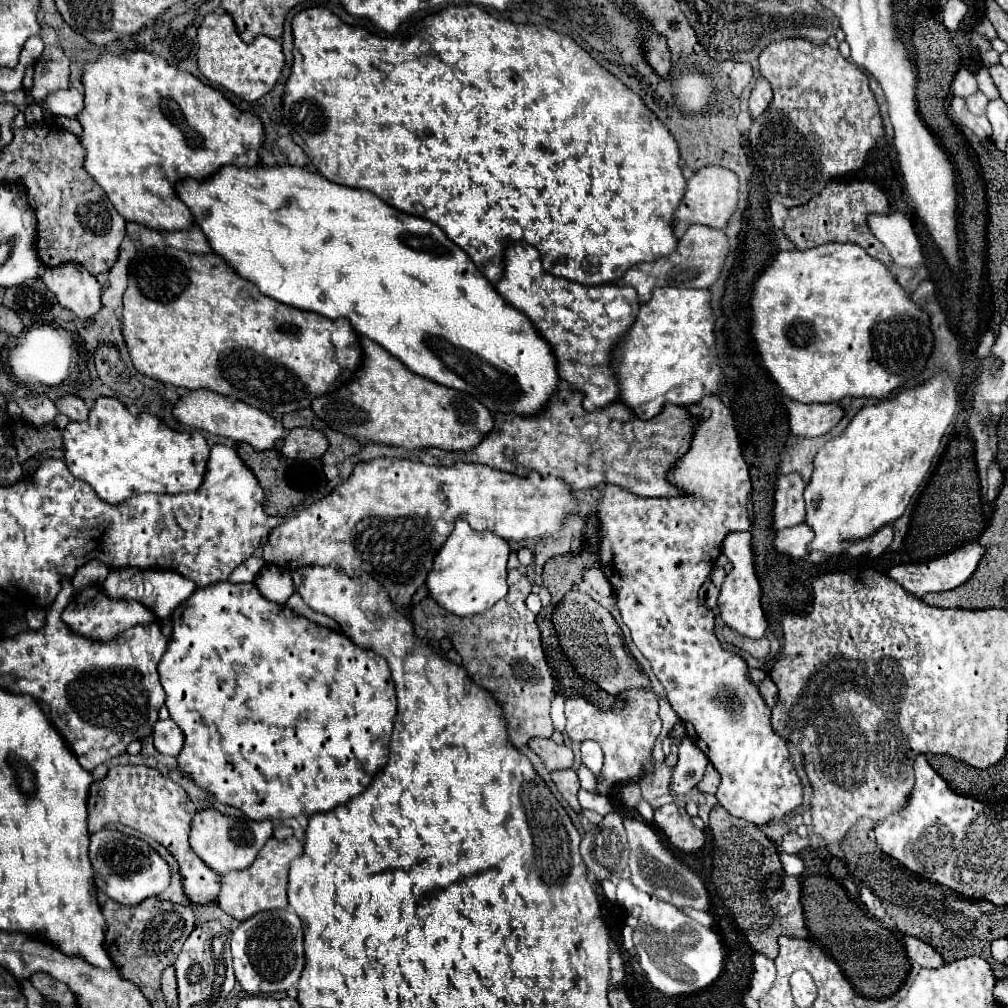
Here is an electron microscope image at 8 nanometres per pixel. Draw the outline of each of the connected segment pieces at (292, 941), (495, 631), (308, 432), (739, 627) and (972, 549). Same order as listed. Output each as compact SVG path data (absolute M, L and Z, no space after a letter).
M292 909L262 911L242 921L230 939L236 981L246 993L288 991L304 969L304 931L302 921Z
M512 569L512 571L508 571L508 587L510 587L510 591L502 601L498 601L492 609L488 609L486 613L480 613L476 617L452 617L450 613L444 613L430 597L426 597L424 601L420 601L420 605L416 605L412 609L412 623L414 623L416 637L420 637L420 639L440 641L442 637L448 637L452 641L452 647L462 657L462 667L466 669L468 677L480 689L486 689L494 697L494 701L500 705L502 717L506 719L508 739L516 749L520 749L532 737L550 737L552 735L554 727L552 727L552 719L550 719L550 701L554 699L554 681L552 681L550 669L546 665L536 617L534 617L534 613L530 613L526 609L526 603L524 603L526 597L530 595L532 585L526 579L526 575L522 575L518 569Z
M296 427L288 431L282 453L290 459L310 461L310 459L320 459L326 453L326 449L328 449L328 439L322 431L314 427Z
M748 531L746 533L730 533L724 539L722 553L732 563L732 571L726 575L726 579L722 583L720 597L718 597L718 609L720 609L724 625L728 625L730 629L734 629L736 633L740 633L744 637L762 639L764 631L766 631L766 619L764 619L764 611L760 607L760 583L754 573L750 539L752 539L752 535Z
M968 543L966 547L962 549L956 549L954 553L946 555L946 557L940 557L940 559L934 559L930 561L928 565L896 565L890 569L890 577L900 583L908 593L916 595L916 597L924 597L926 593L932 593L932 591L950 591L950 589L956 589L958 585L962 585L976 569L980 557L982 557L984 549L978 545L978 543Z

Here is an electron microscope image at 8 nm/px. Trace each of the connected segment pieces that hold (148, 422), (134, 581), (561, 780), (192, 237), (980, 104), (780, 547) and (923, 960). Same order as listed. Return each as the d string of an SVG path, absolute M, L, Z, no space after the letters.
M100 397L86 423L68 423L64 429L64 449L64 461L72 475L86 481L110 505L120 505L140 493L194 493L204 481L210 455L210 447L200 433L176 431L150 413L130 415L112 397Z
M126 567L126 569L112 569L108 573L108 577L104 581L104 591L108 591L108 597L114 597L114 599L140 601L156 617L164 619L196 591L196 585L194 585L194 581L188 581L186 577L180 577L180 573L172 573L172 571L164 571L164 569L140 571L140 569Z
M556 769L556 771L550 771L550 777L556 783L556 787L562 793L562 797L570 803L570 807L576 813L580 813L580 805L578 805L578 799L576 799L576 793L580 789L578 775L572 769Z
M190 229L190 231L176 231L176 233L162 233L166 243L174 249L182 249L188 253L212 253L212 247L208 245L208 239L202 235L202 229Z
M978 91L978 93L974 93L974 95L970 95L970 97L966 99L966 105L968 105L968 109L970 109L974 115L986 115L988 99L986 99L986 95L982 95L982 93Z
M800 523L788 529L780 529L774 539L776 555L788 555L792 559L802 559L806 555L806 545L812 539L812 531Z
M904 937L904 945L906 945L906 953L912 961L920 963L920 967L940 967L944 965L942 957L934 947L930 947L928 943L914 939L914 937Z

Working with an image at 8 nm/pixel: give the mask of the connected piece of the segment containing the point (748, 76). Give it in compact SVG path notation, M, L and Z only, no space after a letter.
M736 63L734 71L730 73L730 89L732 89L732 93L740 95L742 89L746 85L750 85L750 81L752 81L752 65L750 63Z

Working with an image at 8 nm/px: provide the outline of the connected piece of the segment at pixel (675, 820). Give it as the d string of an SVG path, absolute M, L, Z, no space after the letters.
M666 803L654 813L654 825L668 837L668 841L684 853L694 853L704 847L704 833L694 827L692 819L676 803Z

